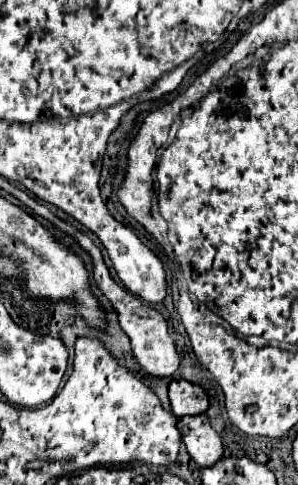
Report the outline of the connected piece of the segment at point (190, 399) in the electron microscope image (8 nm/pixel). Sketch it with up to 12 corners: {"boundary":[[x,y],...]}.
{"boundary":[[185,379],[169,385],[177,417],[199,415],[209,407],[207,393]]}

